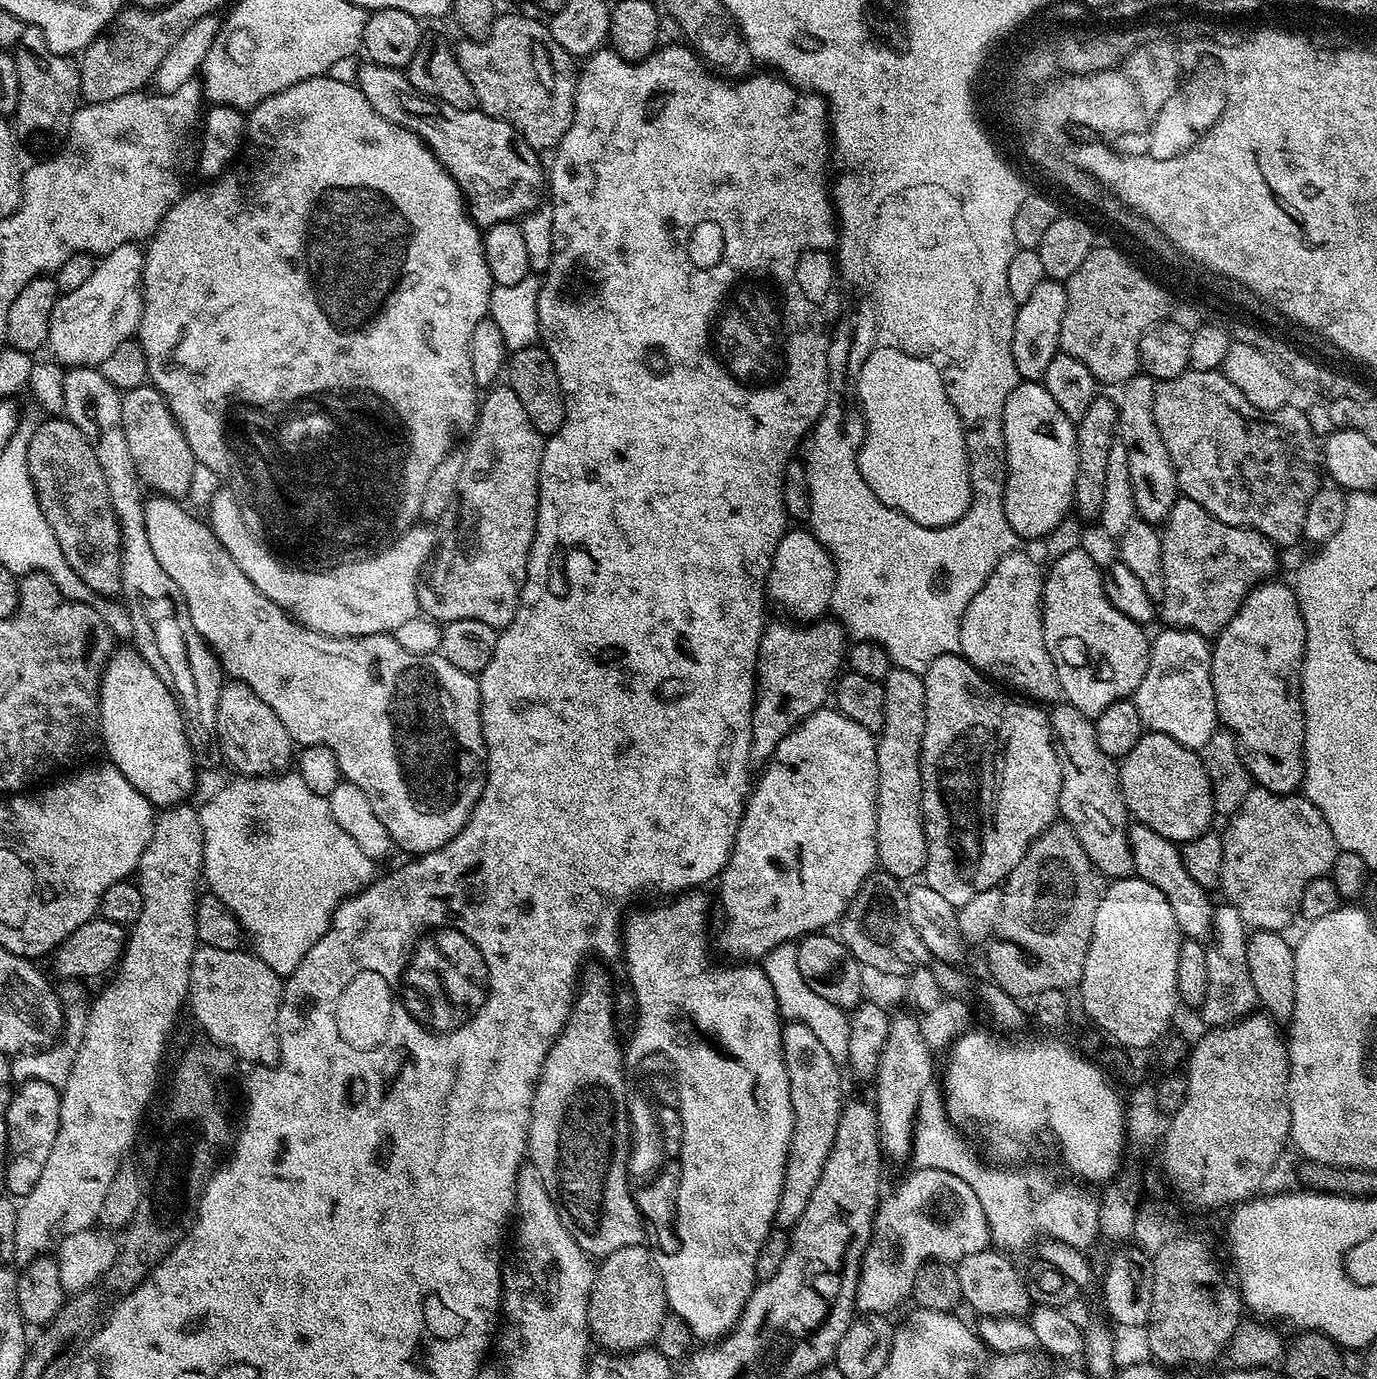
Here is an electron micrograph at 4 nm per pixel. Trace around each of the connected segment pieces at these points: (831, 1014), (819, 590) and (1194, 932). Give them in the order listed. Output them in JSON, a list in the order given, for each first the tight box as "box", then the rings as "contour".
[{"box":[762,941,850,1065],"contour":[[[793,941],[780,943],[762,958],[764,973],[770,979],[774,989],[775,1000],[778,1002],[781,1017],[788,1022],[800,1023],[810,1027],[814,1036],[829,1051],[830,1058],[838,1065],[845,1065],[849,1056],[850,1028],[849,1015],[841,1008],[833,1006],[818,994],[802,979],[798,971],[796,944]]]},{"box":[766,526,836,621],"contour":[[[796,526],[785,531],[772,555],[772,568],[768,572],[766,589],[767,599],[771,603],[773,600],[784,611],[781,613],[787,614],[793,621],[819,620],[831,609],[835,581],[836,563],[826,546],[822,546],[822,542],[818,542],[818,538],[803,527]]]},{"box":[1128,822,1214,941],"contour":[[[1139,822],[1128,825],[1128,841],[1130,842],[1130,854],[1134,858],[1132,867],[1135,875],[1141,876],[1143,880],[1149,880],[1162,895],[1166,902],[1170,902],[1170,910],[1174,910],[1174,922],[1178,922],[1181,933],[1189,940],[1203,941],[1209,935],[1212,926],[1212,913],[1214,904],[1208,901],[1209,893],[1186,871],[1182,866],[1180,849],[1173,840],[1162,838],[1158,830],[1150,830],[1150,826]]]}]

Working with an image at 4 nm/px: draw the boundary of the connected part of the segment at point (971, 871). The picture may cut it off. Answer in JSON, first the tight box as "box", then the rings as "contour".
{"box":[920,652,1062,910],"contour":[[[954,652],[934,658],[922,675],[926,686],[926,730],[922,734],[920,773],[922,818],[928,843],[922,876],[930,890],[942,894],[958,910],[974,894],[1003,885],[1040,833],[1057,823],[1062,774],[1052,744],[1052,722],[1043,707],[1003,696],[1008,694],[963,655]]]}

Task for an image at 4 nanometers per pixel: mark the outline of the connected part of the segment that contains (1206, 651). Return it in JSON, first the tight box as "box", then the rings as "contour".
{"box":[1132,628,1219,751],"contour":[[[1164,628],[1149,645],[1146,674],[1132,695],[1132,701],[1138,710],[1140,723],[1147,730],[1166,734],[1174,738],[1180,745],[1192,751],[1204,748],[1210,735],[1219,725],[1217,702],[1214,698],[1212,678],[1212,651],[1207,637],[1183,628]]]}

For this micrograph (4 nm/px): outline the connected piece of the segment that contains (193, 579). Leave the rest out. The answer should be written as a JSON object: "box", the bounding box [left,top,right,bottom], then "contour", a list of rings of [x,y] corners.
{"box":[144,494,486,858],"contour":[[[152,494],[147,497],[144,501],[144,521],[146,522],[146,538],[150,538],[150,550],[154,550],[154,558],[158,558],[158,563],[162,565],[162,570],[166,570],[166,574],[170,574],[170,578],[174,578],[174,586],[178,586],[178,590],[182,590],[182,598],[186,602],[186,606],[190,610],[190,622],[194,622],[194,630],[198,630],[198,634],[208,643],[209,648],[216,656],[216,659],[220,662],[220,667],[225,673],[233,680],[240,680],[245,683],[254,694],[262,698],[262,701],[266,702],[267,706],[270,706],[274,710],[274,714],[278,716],[279,721],[282,722],[283,726],[286,726],[286,731],[290,734],[290,738],[297,745],[303,746],[305,744],[325,744],[330,746],[330,750],[334,750],[334,758],[338,758],[338,766],[340,767],[341,777],[347,783],[358,786],[358,790],[362,790],[362,794],[366,794],[366,799],[370,801],[370,806],[374,809],[374,814],[378,814],[378,822],[382,822],[382,826],[386,828],[390,834],[393,845],[397,849],[401,848],[404,852],[412,852],[413,857],[419,858],[425,856],[428,852],[438,850],[442,846],[446,846],[446,842],[450,842],[455,836],[460,833],[462,826],[470,818],[470,814],[474,810],[474,806],[478,802],[478,798],[482,794],[484,789],[484,774],[486,771],[486,757],[484,755],[484,739],[482,738],[482,726],[480,725],[480,682],[479,679],[471,672],[463,672],[458,670],[458,666],[453,666],[452,663],[446,662],[446,658],[442,658],[435,652],[430,654],[410,654],[410,650],[402,650],[402,646],[398,646],[395,635],[383,632],[382,634],[370,634],[369,636],[327,636],[321,632],[317,632],[315,627],[308,626],[303,628],[296,619],[293,618],[285,609],[281,608],[280,605],[273,602],[270,598],[266,598],[261,592],[256,589],[254,582],[250,582],[250,578],[246,578],[246,574],[242,574],[242,570],[234,562],[234,558],[220,542],[216,540],[215,534],[213,534],[211,527],[203,519],[200,520],[196,516],[191,516],[186,509],[183,508],[183,503],[177,502],[173,497],[162,496],[159,494]]]}

